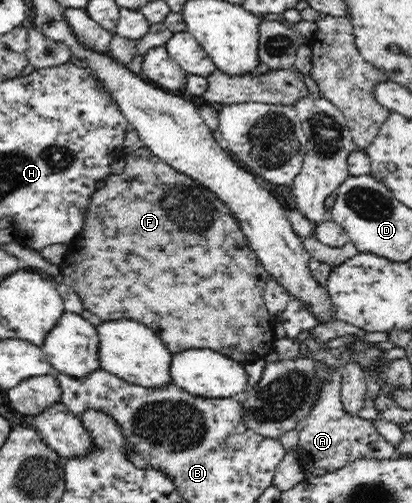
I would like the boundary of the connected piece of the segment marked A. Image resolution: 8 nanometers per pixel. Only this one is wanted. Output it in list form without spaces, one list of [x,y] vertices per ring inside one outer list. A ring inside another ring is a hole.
[[[337,367],[324,368],[325,382],[321,384],[316,404],[304,418],[305,427],[299,431],[296,452],[306,475],[322,476],[345,467],[358,459],[392,459],[396,447],[376,431],[371,420],[344,411],[341,397],[341,373]]]

